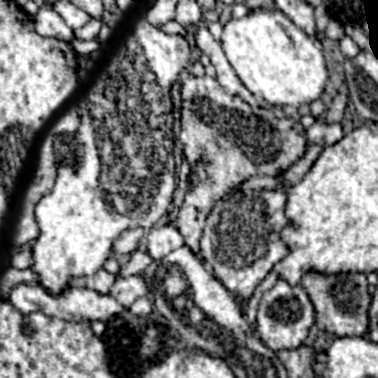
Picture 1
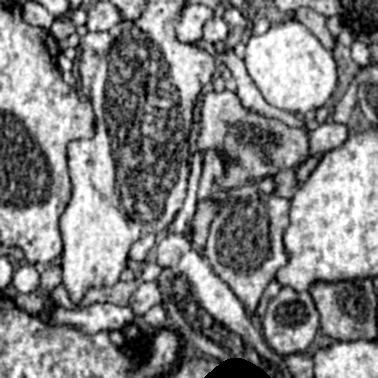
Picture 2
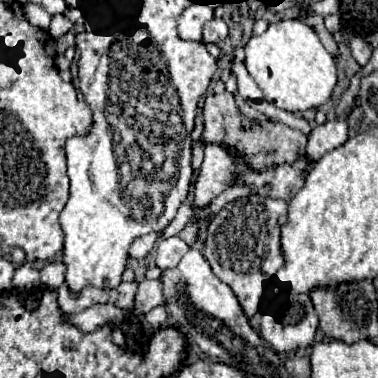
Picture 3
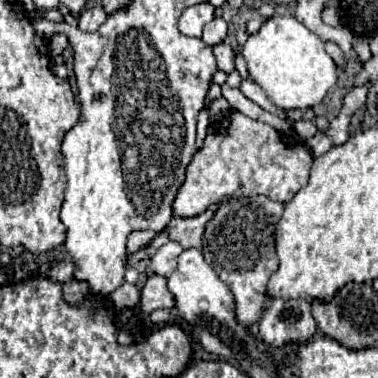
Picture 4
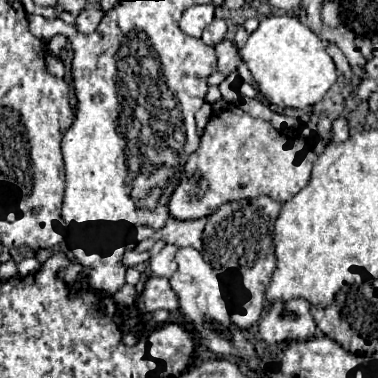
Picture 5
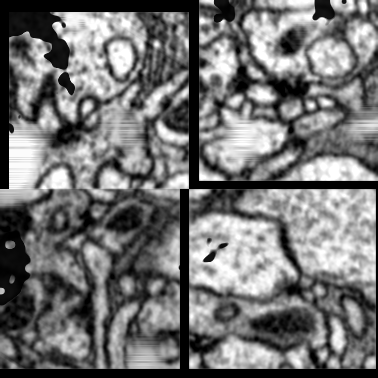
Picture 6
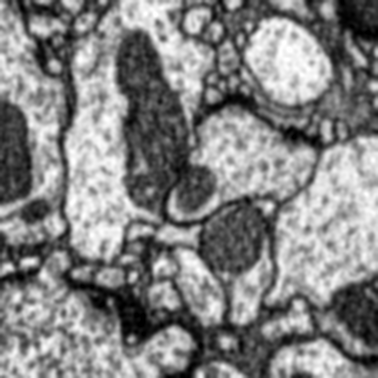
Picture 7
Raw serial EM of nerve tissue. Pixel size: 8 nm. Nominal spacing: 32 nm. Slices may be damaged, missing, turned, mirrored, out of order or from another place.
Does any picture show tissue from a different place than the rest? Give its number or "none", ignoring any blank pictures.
6

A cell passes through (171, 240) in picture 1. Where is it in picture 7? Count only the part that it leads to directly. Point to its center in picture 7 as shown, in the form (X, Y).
(164, 267)

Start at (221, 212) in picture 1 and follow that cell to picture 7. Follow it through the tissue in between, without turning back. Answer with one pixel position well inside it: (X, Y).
(237, 242)

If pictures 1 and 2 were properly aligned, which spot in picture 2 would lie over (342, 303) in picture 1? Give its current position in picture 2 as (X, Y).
(347, 307)

